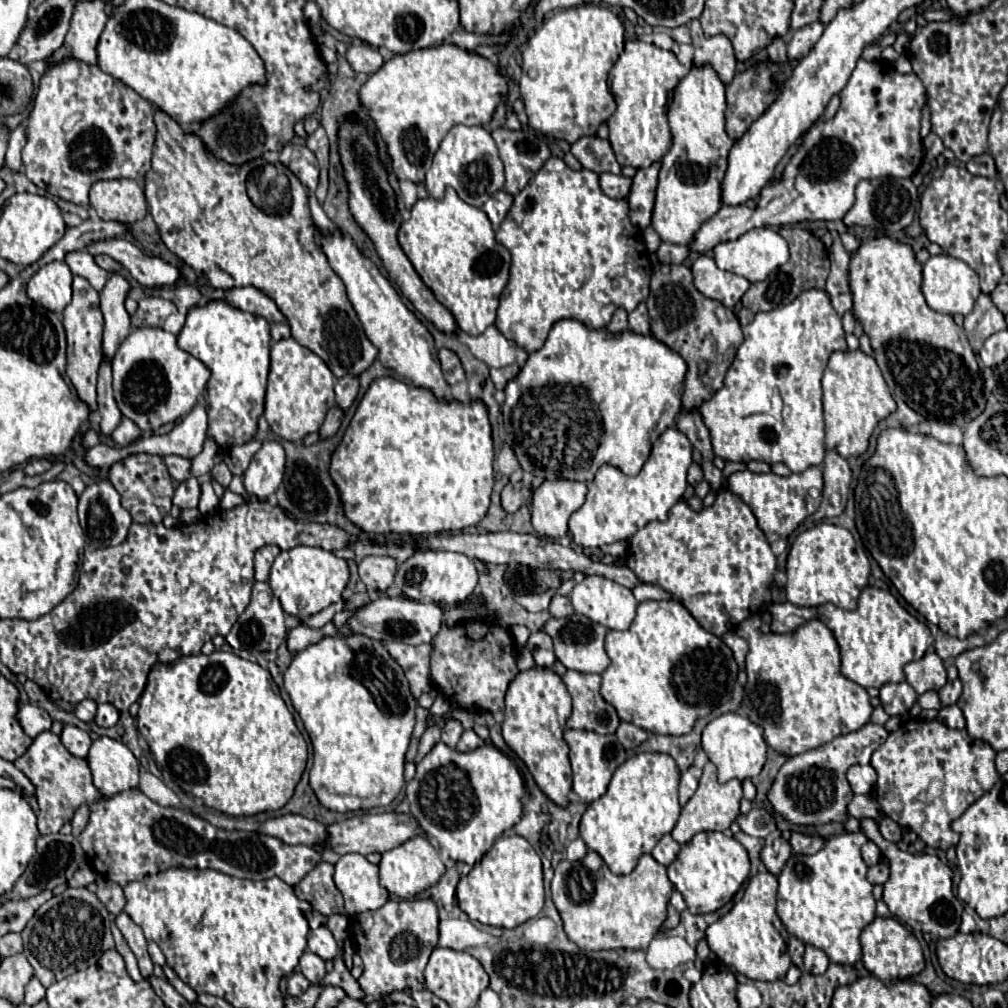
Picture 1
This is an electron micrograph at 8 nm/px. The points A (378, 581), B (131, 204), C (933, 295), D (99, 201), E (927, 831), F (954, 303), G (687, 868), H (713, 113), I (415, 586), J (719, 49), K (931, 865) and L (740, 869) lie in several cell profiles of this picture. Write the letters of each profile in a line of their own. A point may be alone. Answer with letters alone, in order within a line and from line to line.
A
B D
C F
E
G L
H
I
J
K

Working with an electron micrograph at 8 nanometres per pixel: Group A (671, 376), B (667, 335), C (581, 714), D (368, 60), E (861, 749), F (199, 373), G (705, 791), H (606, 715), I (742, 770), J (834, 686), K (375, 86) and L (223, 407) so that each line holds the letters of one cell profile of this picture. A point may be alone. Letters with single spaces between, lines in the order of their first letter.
A
B
C H
D
E
F
G
I
J
K
L

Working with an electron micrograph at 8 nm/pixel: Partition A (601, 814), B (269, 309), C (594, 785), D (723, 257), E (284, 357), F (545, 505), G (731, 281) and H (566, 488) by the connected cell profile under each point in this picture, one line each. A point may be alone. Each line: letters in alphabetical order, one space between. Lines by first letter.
A
B
C
D
E
F H
G

